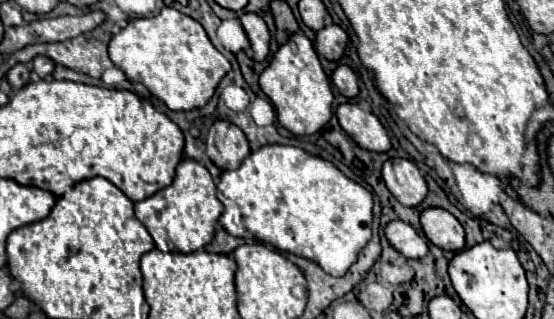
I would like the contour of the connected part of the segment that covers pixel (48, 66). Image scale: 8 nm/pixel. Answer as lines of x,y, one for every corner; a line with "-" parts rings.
39,55
39,57
33,59
33,71
35,71
41,79
47,79
47,77
53,73
53,67
55,67
55,63
53,63
49,57

